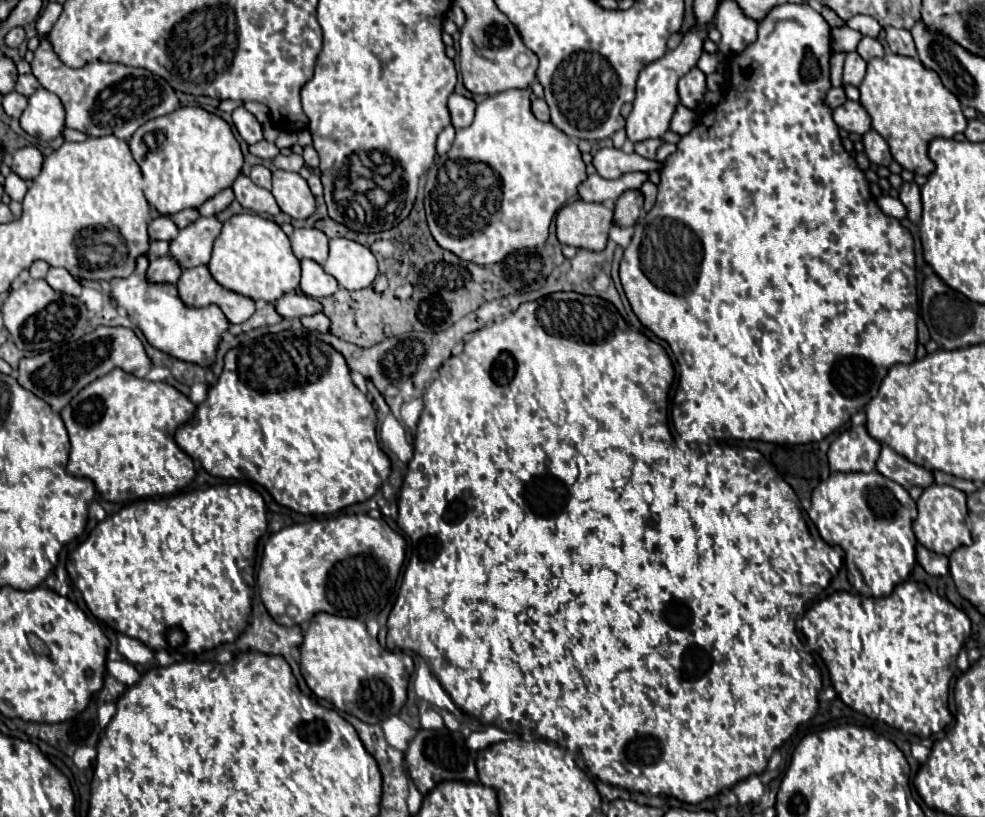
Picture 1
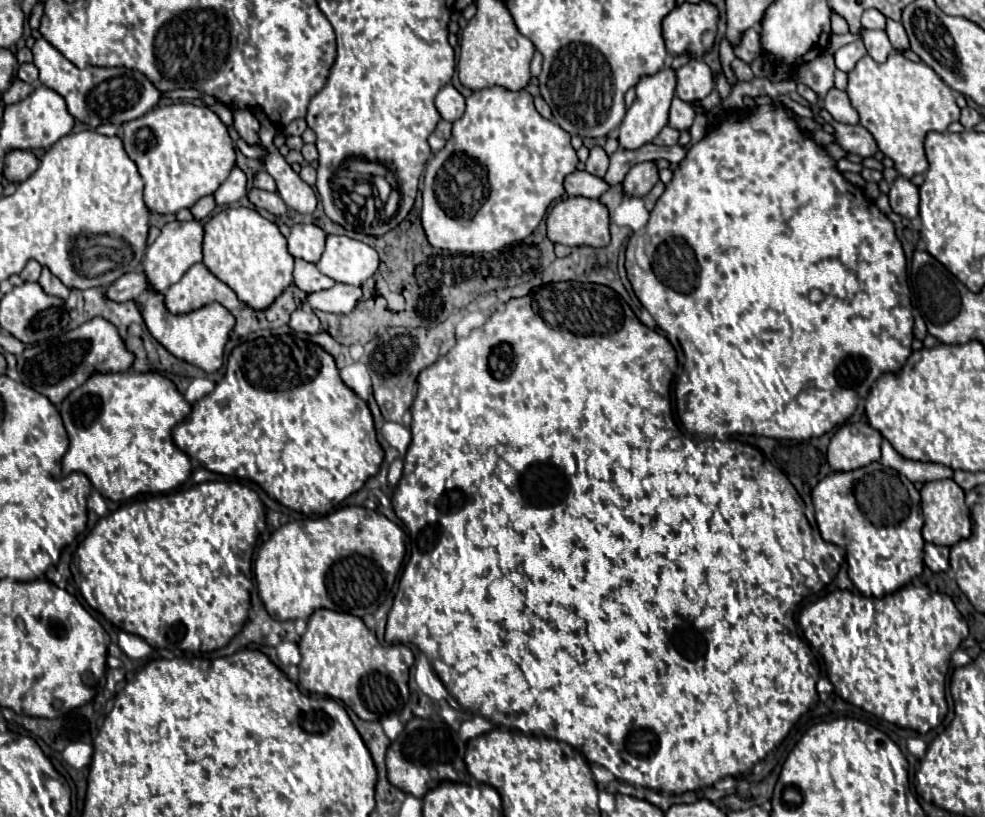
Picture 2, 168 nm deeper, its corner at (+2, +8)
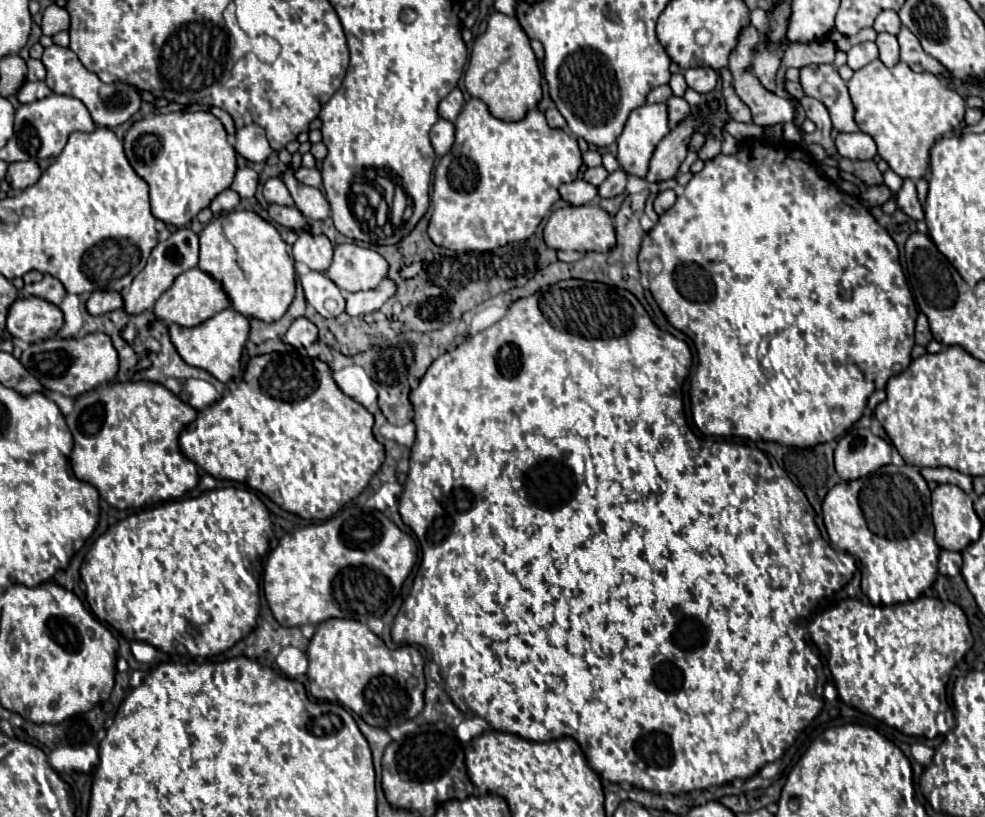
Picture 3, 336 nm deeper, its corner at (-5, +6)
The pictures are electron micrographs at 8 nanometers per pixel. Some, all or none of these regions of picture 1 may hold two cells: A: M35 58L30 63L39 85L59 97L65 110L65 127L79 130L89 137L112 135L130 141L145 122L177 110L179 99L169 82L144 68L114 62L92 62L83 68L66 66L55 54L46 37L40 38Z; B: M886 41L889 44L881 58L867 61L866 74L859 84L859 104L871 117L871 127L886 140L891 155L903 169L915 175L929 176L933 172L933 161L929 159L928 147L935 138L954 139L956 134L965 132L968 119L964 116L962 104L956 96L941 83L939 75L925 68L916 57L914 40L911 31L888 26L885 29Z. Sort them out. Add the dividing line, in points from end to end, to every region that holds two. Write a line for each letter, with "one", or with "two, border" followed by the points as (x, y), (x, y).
A: one
B: two, border (888, 50), (900, 55), (915, 57)

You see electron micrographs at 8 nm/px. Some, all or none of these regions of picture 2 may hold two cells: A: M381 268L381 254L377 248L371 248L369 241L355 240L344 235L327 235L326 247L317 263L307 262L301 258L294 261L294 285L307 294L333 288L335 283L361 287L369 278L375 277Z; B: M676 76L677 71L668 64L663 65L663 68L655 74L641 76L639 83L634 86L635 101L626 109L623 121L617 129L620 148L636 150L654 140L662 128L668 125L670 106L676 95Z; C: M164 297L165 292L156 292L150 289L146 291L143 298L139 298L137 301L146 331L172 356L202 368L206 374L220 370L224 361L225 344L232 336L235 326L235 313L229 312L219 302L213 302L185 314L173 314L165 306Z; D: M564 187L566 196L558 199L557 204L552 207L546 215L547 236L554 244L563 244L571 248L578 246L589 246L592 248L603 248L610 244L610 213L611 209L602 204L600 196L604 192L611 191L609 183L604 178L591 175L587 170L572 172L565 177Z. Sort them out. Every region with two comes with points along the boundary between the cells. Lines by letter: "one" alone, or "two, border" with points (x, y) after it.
A: two, border (316, 263), (316, 267), (322, 273), (328, 275), (336, 282)
B: one
C: one
D: two, border (566, 195), (583, 195), (597, 199)

